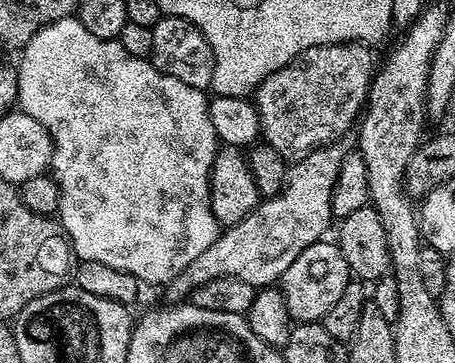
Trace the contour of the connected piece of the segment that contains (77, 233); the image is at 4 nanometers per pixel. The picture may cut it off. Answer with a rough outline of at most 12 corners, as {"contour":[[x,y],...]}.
{"contour":[[40,28],[50,133],[73,257],[165,284],[220,233],[207,95]]}

